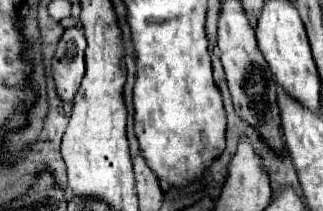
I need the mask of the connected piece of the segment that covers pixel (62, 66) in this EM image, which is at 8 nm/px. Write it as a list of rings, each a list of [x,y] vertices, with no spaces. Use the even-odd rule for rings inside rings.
[[[68,28],[58,42],[58,48],[52,58],[52,78],[58,96],[72,104],[74,96],[82,84],[86,66],[84,66],[86,38],[80,28]]]

